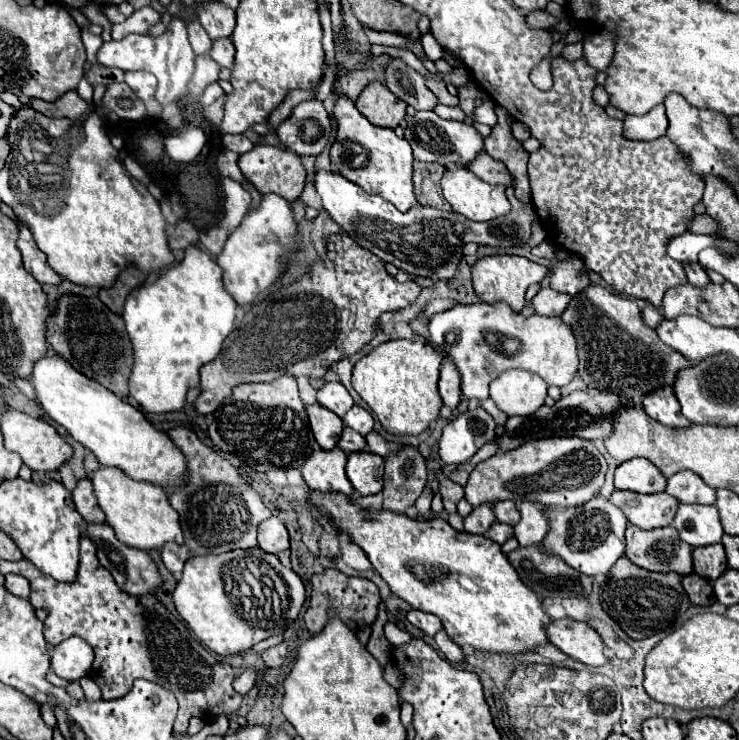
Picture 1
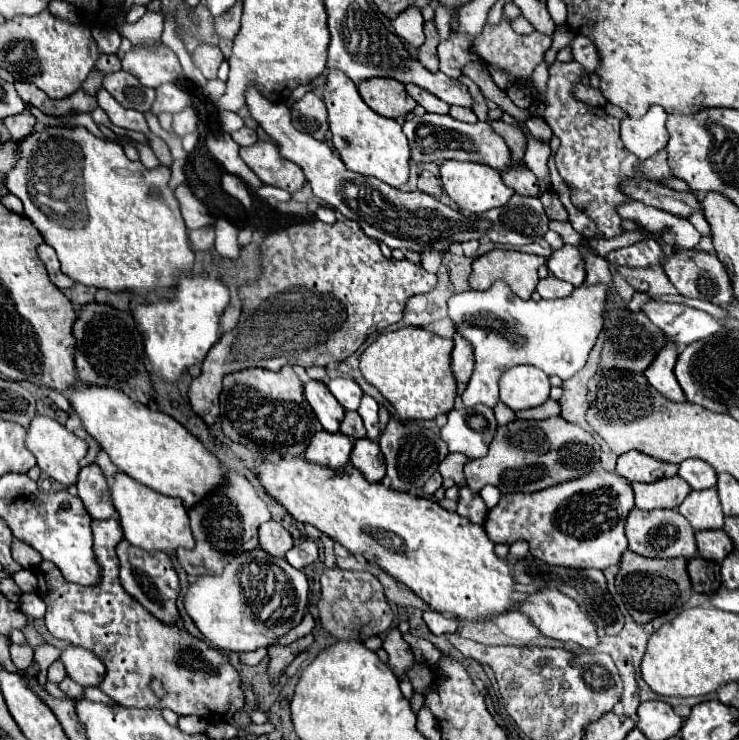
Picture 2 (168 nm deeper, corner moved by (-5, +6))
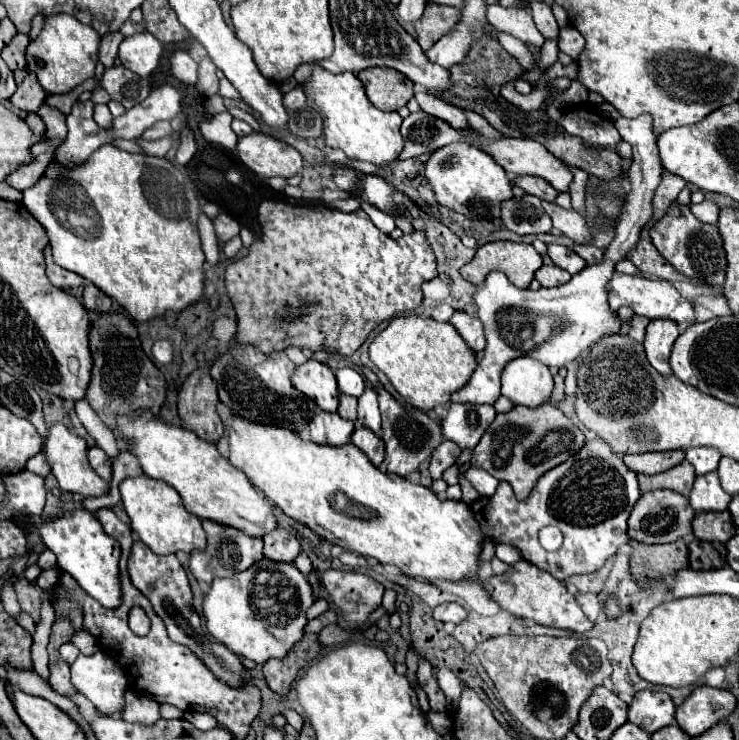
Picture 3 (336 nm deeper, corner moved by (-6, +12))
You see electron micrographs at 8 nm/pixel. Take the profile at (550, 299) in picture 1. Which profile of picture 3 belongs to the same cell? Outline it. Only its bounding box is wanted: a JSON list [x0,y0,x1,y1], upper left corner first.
[535,264,571,286]

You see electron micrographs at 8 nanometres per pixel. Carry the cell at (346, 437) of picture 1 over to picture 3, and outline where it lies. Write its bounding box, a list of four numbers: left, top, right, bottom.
[337,394,357,420]

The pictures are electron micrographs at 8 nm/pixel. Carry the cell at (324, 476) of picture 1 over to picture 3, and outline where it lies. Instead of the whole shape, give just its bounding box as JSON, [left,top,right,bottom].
[311,412,355,446]

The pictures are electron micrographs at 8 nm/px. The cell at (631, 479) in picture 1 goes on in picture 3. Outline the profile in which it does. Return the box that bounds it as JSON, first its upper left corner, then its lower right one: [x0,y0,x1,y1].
[623,450,685,474]

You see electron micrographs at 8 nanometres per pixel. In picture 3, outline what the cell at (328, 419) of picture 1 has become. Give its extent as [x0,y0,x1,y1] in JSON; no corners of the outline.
[291,360,339,412]

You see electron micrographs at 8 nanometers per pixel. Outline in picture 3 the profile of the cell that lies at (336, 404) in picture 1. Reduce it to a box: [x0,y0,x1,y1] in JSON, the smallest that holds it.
[335,366,365,398]

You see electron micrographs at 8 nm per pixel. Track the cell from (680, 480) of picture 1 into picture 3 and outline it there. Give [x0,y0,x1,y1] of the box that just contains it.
[687,446,721,476]

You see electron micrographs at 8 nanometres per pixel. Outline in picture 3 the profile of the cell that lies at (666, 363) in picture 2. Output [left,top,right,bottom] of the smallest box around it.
[643,318,679,374]

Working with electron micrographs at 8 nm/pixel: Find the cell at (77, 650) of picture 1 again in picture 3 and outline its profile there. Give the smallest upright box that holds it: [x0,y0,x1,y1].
[71,652,129,716]

